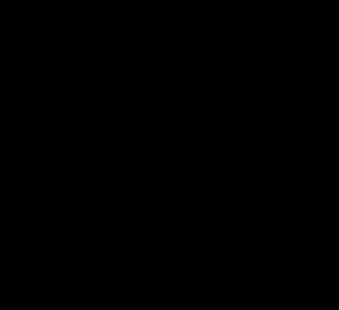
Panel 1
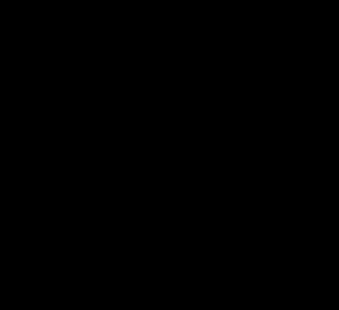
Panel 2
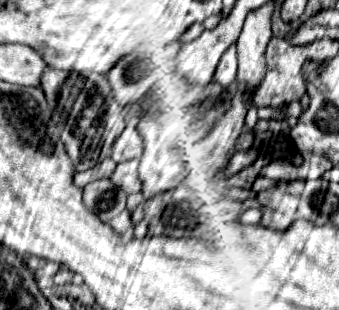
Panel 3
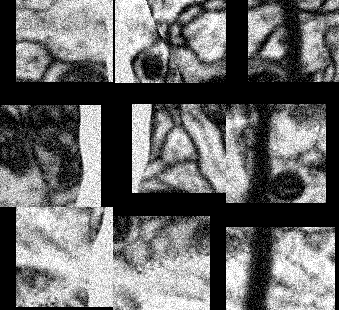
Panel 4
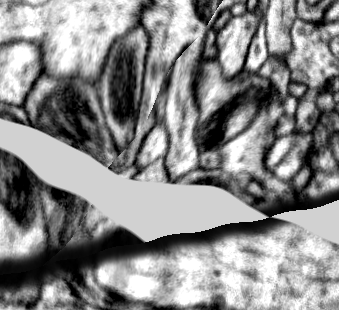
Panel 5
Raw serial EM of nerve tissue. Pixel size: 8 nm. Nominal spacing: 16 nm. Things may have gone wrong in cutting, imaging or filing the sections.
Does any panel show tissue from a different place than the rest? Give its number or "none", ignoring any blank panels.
none

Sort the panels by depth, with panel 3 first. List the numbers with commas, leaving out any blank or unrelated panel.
3, 4, 5

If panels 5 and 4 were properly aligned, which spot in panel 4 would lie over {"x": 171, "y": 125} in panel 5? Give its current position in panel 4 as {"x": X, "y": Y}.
{"x": 192, "y": 132}

